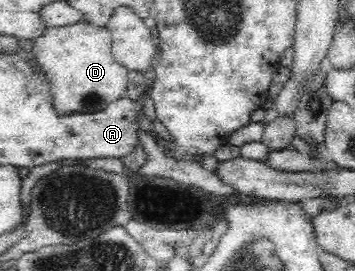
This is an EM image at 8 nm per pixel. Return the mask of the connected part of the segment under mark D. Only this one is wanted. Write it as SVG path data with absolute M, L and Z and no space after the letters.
M83 21L62 27L46 28L39 38L32 41L34 57L41 65L41 72L45 75L45 81L53 99L53 107L58 114L97 114L110 102L119 100L126 94L128 72L121 63L116 61L111 47L112 34L109 29Z

